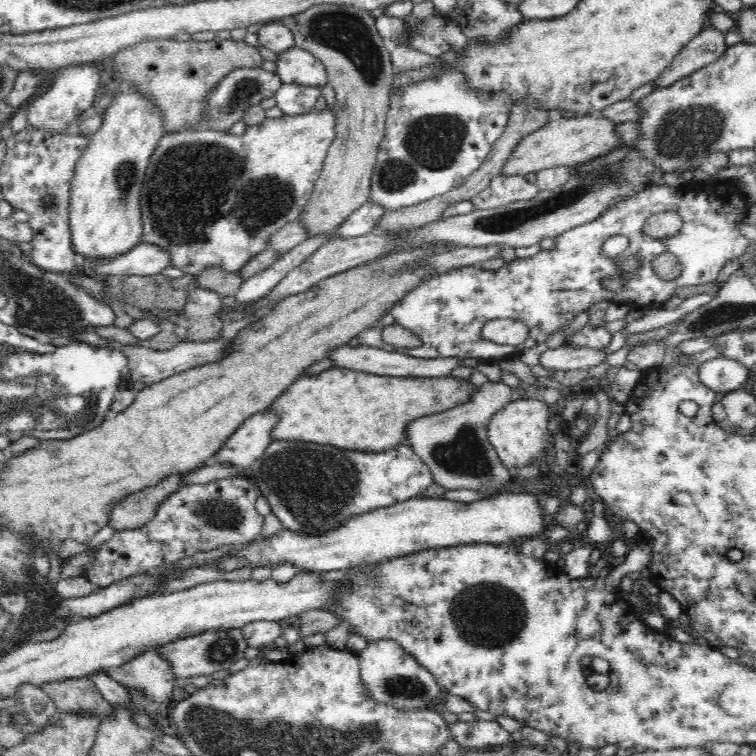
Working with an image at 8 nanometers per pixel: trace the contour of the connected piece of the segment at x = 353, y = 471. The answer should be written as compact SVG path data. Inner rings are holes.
M276 439L246 474L267 498L283 528L307 536L332 532L350 517L422 496L434 484L430 468L408 444L384 452L354 452ZM336 452L338 460L332 458Z

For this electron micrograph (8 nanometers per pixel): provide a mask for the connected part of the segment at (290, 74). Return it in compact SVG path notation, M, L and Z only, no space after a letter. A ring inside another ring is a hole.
M294 46L278 53L277 58L276 73L283 83L319 88L328 83L323 63L306 49Z

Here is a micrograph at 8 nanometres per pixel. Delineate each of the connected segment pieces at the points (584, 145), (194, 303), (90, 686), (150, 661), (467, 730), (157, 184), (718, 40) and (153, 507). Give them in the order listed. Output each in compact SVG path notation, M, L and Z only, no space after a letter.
M586 114L574 116L574 118L562 118L554 117L553 120L548 122L546 126L542 126L538 130L535 130L532 134L525 136L511 152L510 158L506 161L506 164L501 168L501 174L503 176L523 176L526 178L528 174L534 174L544 170L545 168L552 167L576 167L591 161L592 159L602 157L605 154L609 154L611 150L619 146L619 140L617 139L617 132L615 128L618 126L613 120L608 120L601 114Z
M198 286L195 290L189 293L188 301L185 304L183 311L186 317L186 324L184 327L188 329L188 336L190 342L210 342L220 337L220 332L224 328L224 320L221 318L222 299L218 297L217 293L204 289Z
M73 678L68 680L58 680L58 682L48 682L41 687L54 704L56 704L57 712L97 712L99 718L108 718L110 712L112 712L112 704L107 701L103 696L98 687L88 679L84 678Z
M154 646L154 648L150 648L146 652L142 652L134 660L108 671L108 675L126 688L141 690L141 694L149 698L154 704L168 702L172 696L172 690L174 690L175 678L170 663L157 652L159 648L160 646Z
M496 720L456 721L455 724L447 723L447 726L462 751L496 748L512 741L510 732Z
M334 104L322 111L266 118L256 126L247 125L241 136L211 128L186 128L162 136L150 158L141 190L141 242L166 251L173 268L179 268L184 275L196 276L213 267L238 273L254 255L268 249L270 236L298 219L308 204L335 139L336 107Z
M716 27L698 32L655 80L657 88L670 86L678 82L682 76L690 76L692 72L718 60L728 48L724 36Z
M174 473L160 480L160 482L157 482L153 487L146 487L126 495L112 507L108 526L112 527L115 531L142 528L142 526L146 526L146 524L154 518L158 507L164 502L164 500L168 499L173 492L176 492L179 489L181 480L182 474Z

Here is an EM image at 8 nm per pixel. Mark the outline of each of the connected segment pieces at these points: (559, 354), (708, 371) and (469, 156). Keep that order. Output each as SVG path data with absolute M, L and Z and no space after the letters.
M568 344L547 349L539 358L540 366L551 371L564 370L568 375L583 376L592 366L598 366L606 358L605 348L574 348Z
M723 356L707 360L698 367L702 384L714 393L726 394L739 390L752 372L741 362Z
M456 69L444 70L437 77L428 77L414 84L402 85L399 91L391 93L386 134L378 149L371 176L369 201L388 211L397 211L442 196L464 183L482 166L495 142L502 136L513 105L508 92L502 89L495 93L470 89L466 75Z

